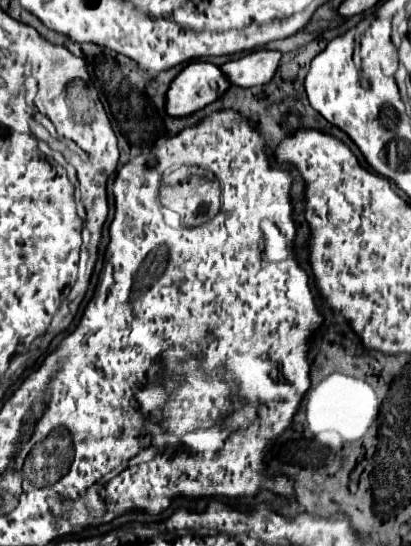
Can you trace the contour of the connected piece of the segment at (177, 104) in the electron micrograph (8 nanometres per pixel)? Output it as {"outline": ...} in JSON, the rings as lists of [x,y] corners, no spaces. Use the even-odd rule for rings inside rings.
{"outline":[[[193,62],[181,70],[167,92],[167,114],[189,116],[229,90],[229,78],[211,62]]]}

